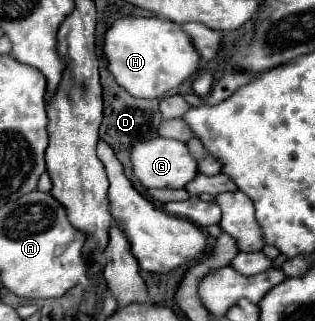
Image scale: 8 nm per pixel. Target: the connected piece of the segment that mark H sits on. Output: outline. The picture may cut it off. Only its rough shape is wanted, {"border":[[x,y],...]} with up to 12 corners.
{"border":[[124,17],[104,53],[132,97],[160,99],[200,73],[178,23]]}

